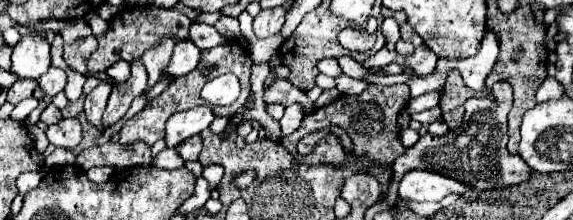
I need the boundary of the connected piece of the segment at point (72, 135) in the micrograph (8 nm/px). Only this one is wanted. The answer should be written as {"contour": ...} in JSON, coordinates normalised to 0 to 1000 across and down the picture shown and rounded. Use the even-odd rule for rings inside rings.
{"contour":[[[106,541],[103,559],[82,577],[82,632],[96,668],[127,677],[141,650],[141,568],[138,541]]]}

